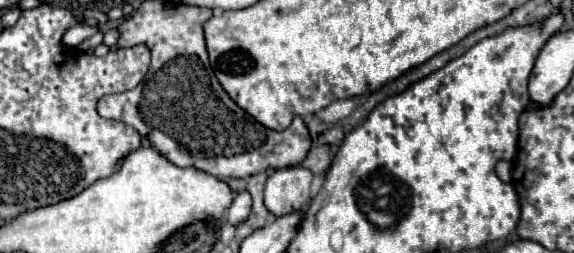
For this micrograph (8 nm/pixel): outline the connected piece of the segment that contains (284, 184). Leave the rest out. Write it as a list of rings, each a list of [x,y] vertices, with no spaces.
[[[301,165],[285,167],[269,175],[265,183],[265,207],[275,215],[287,215],[309,203],[313,173]]]

